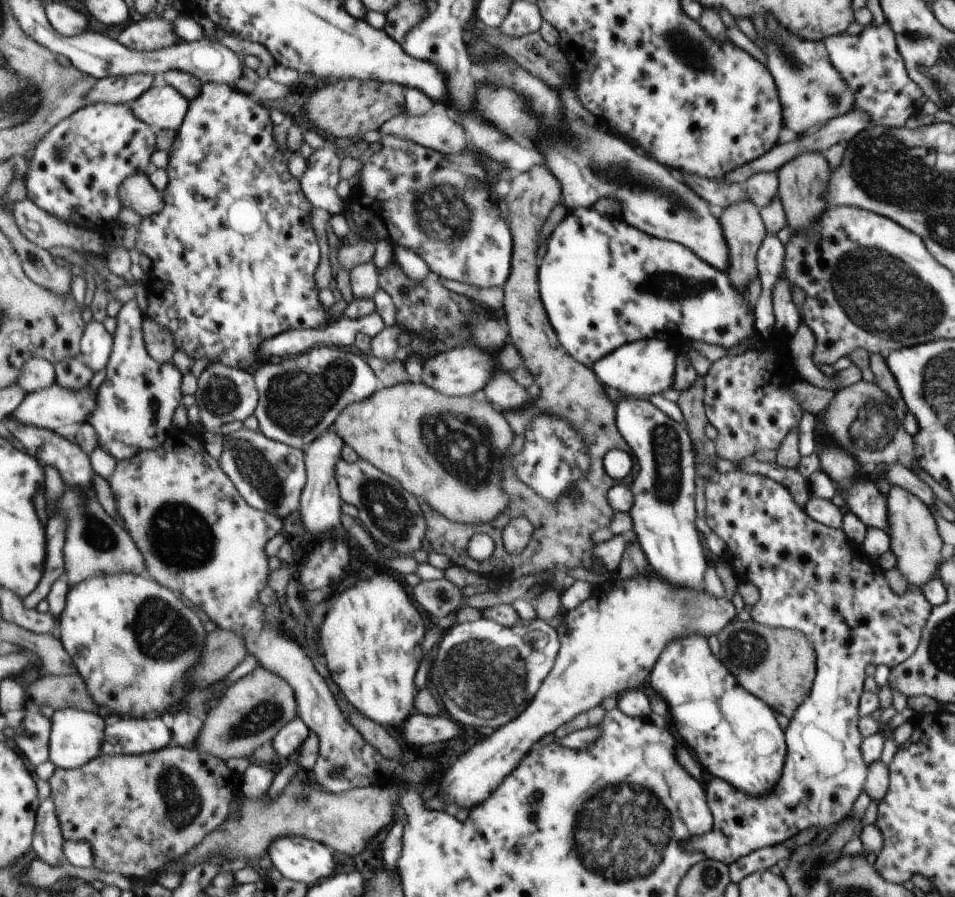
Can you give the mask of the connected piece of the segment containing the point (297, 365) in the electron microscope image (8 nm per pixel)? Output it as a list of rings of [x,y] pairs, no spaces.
[[[318,345],[300,356],[286,358],[279,364],[263,361],[255,371],[257,385],[261,389],[261,403],[257,410],[260,430],[272,440],[277,440],[301,449],[328,432],[329,428],[351,404],[362,402],[378,390],[378,377],[362,356],[334,345]]]

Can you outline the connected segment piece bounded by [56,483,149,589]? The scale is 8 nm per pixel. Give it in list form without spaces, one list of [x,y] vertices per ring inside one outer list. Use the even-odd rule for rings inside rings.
[[[66,483],[66,492],[62,500],[56,504],[56,512],[60,512],[68,522],[68,542],[66,542],[67,576],[71,588],[80,586],[86,580],[92,580],[102,574],[136,574],[149,576],[148,558],[142,554],[134,537],[124,528],[108,510],[102,506],[96,492],[90,488],[80,488]]]

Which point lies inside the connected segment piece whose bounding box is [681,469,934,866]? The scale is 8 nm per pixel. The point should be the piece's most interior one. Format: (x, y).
(811, 577)

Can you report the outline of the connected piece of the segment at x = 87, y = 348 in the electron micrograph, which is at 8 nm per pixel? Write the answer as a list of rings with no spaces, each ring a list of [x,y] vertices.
[[[92,320],[86,326],[86,332],[82,336],[80,353],[82,359],[92,370],[102,372],[107,370],[109,362],[114,352],[114,334],[106,330],[103,322]]]

